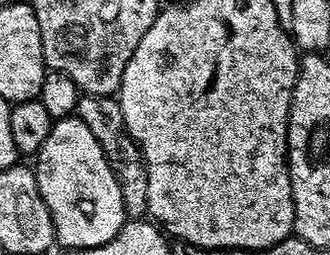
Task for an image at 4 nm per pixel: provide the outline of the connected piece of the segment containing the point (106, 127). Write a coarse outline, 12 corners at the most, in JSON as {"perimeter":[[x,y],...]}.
{"perimeter":[[81,95],[128,220],[148,216],[148,167],[115,95]]}

